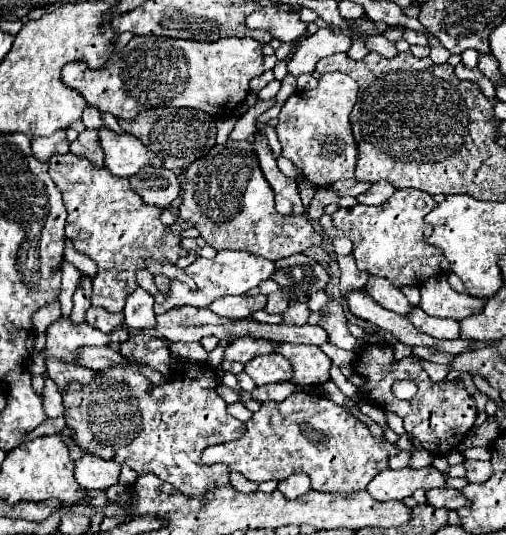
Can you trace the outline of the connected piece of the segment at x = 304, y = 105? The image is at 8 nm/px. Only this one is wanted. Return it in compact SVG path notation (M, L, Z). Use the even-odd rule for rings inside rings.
M341 72L323 74L313 90L295 92L279 114L277 136L283 156L289 158L305 180L317 188L327 188L337 180L353 178L357 144L351 134L349 114L357 100L357 82Z

